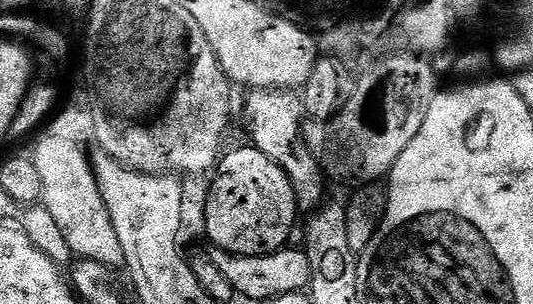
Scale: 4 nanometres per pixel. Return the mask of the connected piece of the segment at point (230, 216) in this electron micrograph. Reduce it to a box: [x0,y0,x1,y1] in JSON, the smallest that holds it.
[203,147,297,257]

